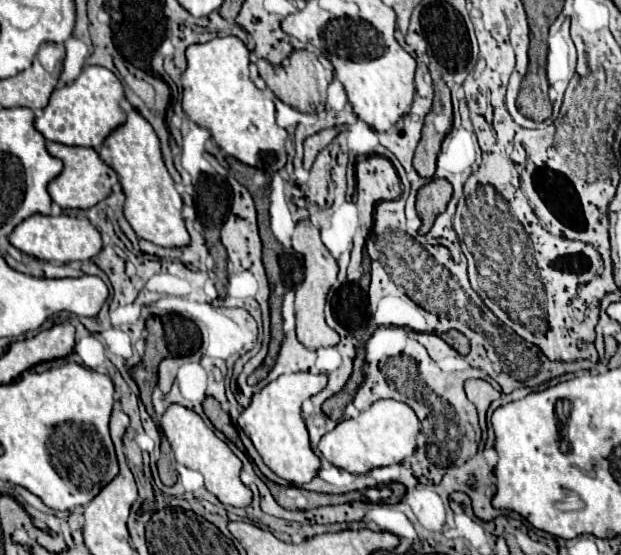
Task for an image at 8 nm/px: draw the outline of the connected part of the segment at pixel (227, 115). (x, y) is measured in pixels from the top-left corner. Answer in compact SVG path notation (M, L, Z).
M236 36L214 38L206 44L190 46L186 50L188 68L182 74L182 108L192 122L210 130L214 142L226 155L274 174L286 164L288 134L274 122L274 102L250 80L248 56L248 48Z

